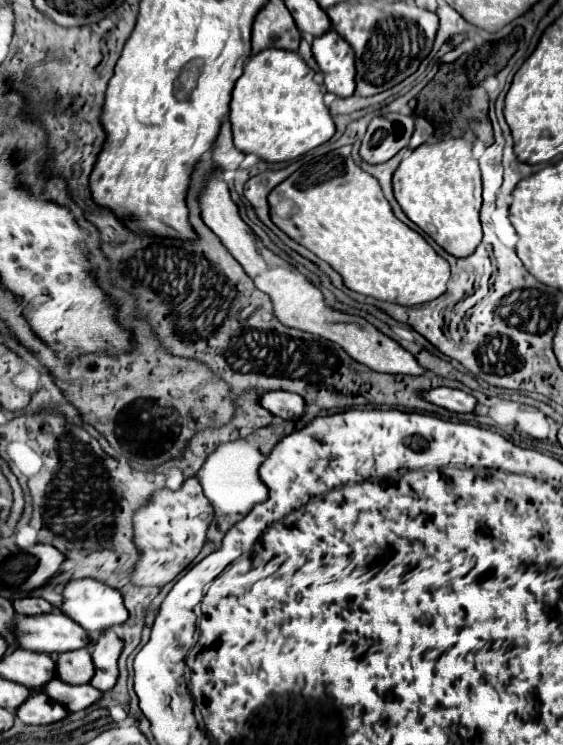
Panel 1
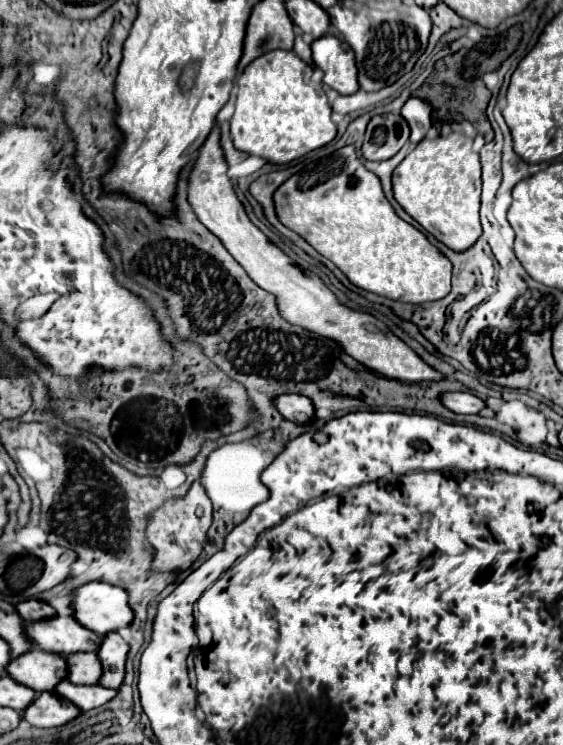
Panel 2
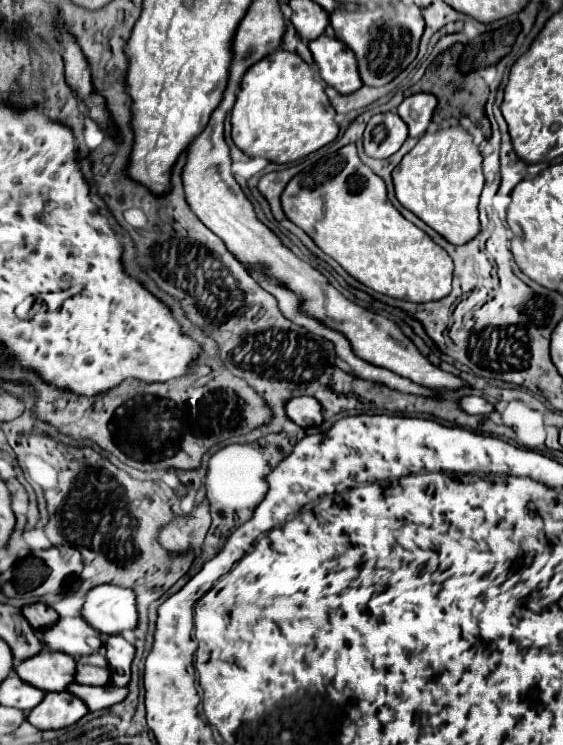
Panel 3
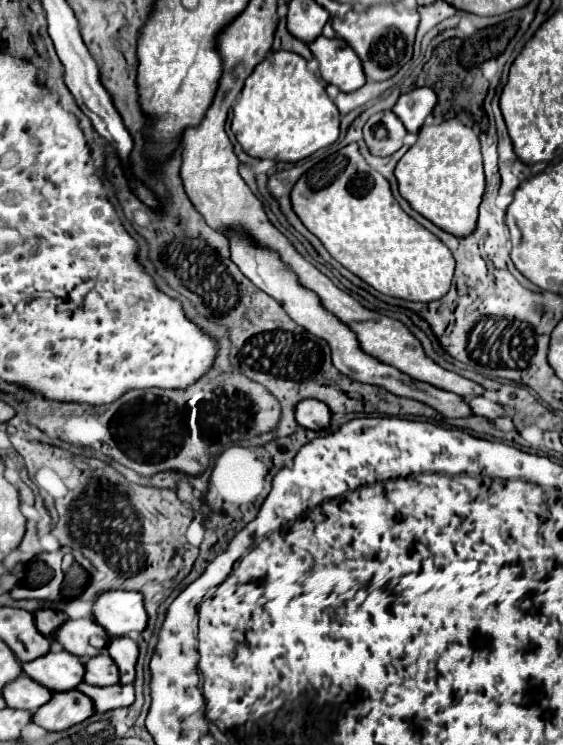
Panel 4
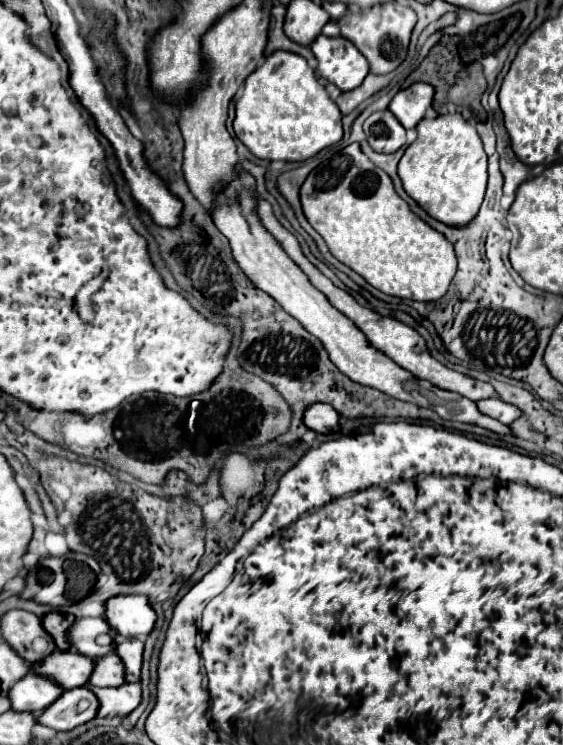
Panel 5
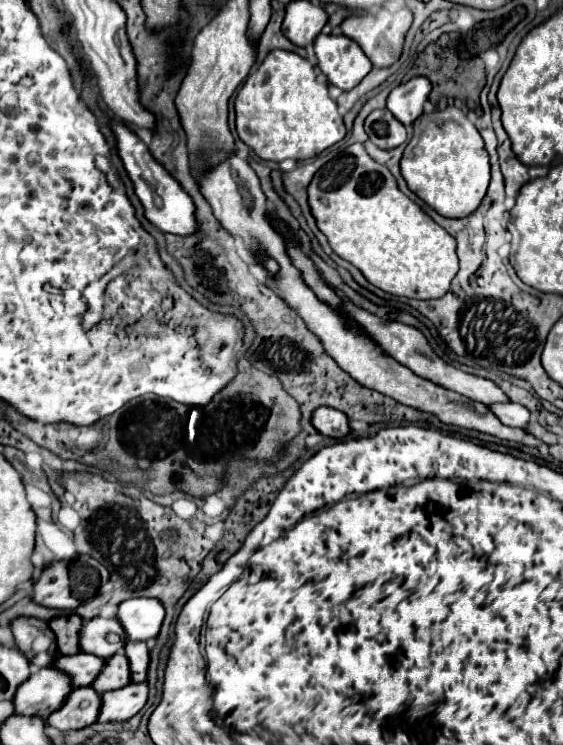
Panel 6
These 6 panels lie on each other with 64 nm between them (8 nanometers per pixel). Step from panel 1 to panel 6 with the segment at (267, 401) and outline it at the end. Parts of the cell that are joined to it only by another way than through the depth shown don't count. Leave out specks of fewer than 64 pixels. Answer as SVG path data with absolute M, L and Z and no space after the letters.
M332 408L316 410L312 416L312 422L318 428L318 432L322 432L330 438L344 438L350 434L350 424L348 424L348 418L344 416L344 412L336 412Z

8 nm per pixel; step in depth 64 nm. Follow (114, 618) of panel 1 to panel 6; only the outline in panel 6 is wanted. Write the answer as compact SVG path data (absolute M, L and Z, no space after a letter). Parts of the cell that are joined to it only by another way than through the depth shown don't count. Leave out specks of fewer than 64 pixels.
M134 598L118 606L116 618L124 624L130 640L150 640L160 634L164 622L164 606L154 598Z

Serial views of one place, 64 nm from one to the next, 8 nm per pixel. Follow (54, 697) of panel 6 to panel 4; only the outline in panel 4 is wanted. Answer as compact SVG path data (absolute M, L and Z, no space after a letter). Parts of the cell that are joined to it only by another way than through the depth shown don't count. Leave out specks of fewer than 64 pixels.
M20 674L12 684L8 684L8 688L4 688L4 700L8 708L28 710L32 714L42 704L46 704L52 698L52 694L54 694L52 690L38 684L36 680L30 680L30 676L26 674Z

